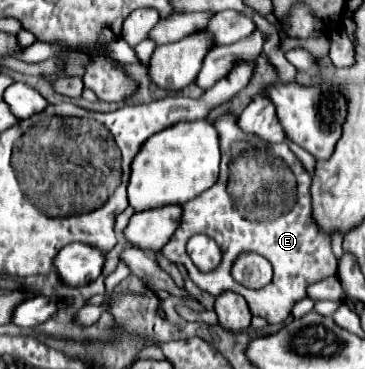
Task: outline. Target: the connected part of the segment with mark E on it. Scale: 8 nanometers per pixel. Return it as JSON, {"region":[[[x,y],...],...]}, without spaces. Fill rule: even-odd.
{"region":[[[230,115],[218,119],[214,125],[218,129],[220,147],[222,147],[222,171],[220,171],[218,183],[214,183],[214,187],[210,187],[202,195],[194,197],[190,203],[184,203],[182,223],[180,223],[178,231],[170,237],[170,241],[166,243],[162,253],[172,263],[182,263],[188,269],[190,279],[200,289],[204,289],[204,291],[208,291],[212,295],[220,295],[222,291],[240,293],[246,299],[252,315],[260,315],[268,323],[282,323],[290,315],[294,303],[298,303],[298,301],[302,301],[306,297],[306,287],[308,285],[312,285],[316,281],[322,281],[326,277],[332,277],[336,273],[336,259],[334,259],[334,253],[332,253],[332,247],[330,247],[330,239],[322,239],[322,235],[318,235],[318,227],[314,227],[314,219],[310,215],[310,183],[312,183],[312,175],[302,167],[302,163],[288,149],[286,143],[276,145],[276,155],[282,161],[286,161],[286,165],[294,171],[298,199],[296,199],[294,207],[290,211],[286,211],[286,215],[280,215],[278,219],[266,219],[266,223],[250,223],[248,219],[244,219],[236,211],[234,199],[230,199],[230,195],[226,191],[226,183],[228,183],[228,175],[230,175],[228,165],[230,165],[230,159],[234,159],[234,157],[238,157],[242,153],[242,137],[244,135],[242,135],[242,131],[238,131],[236,119],[230,117]],[[194,233],[204,233],[204,235],[212,237],[220,247],[222,261],[214,271],[202,273],[200,269],[196,269],[196,265],[188,257],[186,241]],[[238,251],[258,251],[260,255],[264,255],[272,263],[274,277],[272,277],[270,285],[266,285],[262,289],[246,289],[240,283],[234,283],[234,279],[230,275],[230,263],[234,263],[234,255],[238,255]]]}

